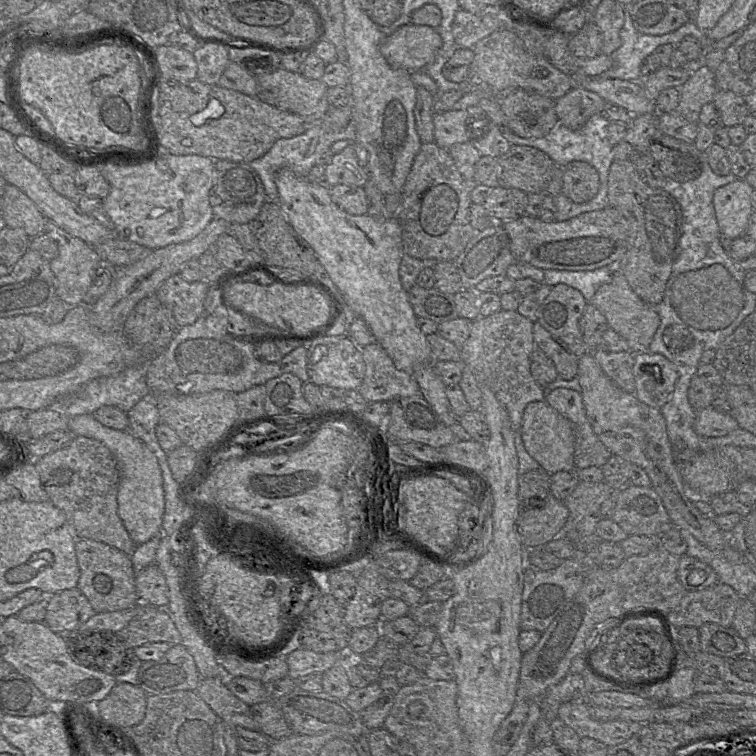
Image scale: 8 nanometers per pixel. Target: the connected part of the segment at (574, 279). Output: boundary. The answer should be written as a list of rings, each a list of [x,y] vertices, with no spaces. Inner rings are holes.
[[[602,267],[595,270],[567,271],[547,269],[544,271],[543,284],[553,287],[566,284],[582,293],[587,302],[591,302],[598,288],[608,283],[615,267]]]

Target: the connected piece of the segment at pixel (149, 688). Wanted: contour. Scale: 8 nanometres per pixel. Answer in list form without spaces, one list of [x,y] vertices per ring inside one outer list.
[[[181,643],[171,645],[159,660],[143,661],[138,671],[138,686],[146,695],[195,691],[200,680],[193,657]]]

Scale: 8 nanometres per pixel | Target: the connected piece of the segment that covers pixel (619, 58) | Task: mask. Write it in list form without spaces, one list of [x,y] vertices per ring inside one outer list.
[[[626,8],[626,15],[624,25],[620,32],[621,46],[614,51],[610,57],[612,60],[612,66],[609,70],[601,74],[599,77],[594,78],[606,78],[606,79],[620,79],[624,81],[639,81],[641,79],[641,65],[646,57],[654,53],[657,47],[664,44],[672,44],[677,46],[684,37],[694,36],[702,44],[704,44],[704,53],[707,49],[723,49],[726,50],[730,47],[744,32],[745,29],[739,29],[731,35],[712,41],[707,37],[706,32],[700,30],[693,20],[688,20],[677,30],[664,34],[664,35],[647,35],[640,33],[633,24],[629,10]]]

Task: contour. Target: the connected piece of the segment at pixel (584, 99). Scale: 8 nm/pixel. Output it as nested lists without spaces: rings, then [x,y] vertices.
[[[574,86],[555,100],[558,123],[570,130],[579,130],[591,116],[601,113],[605,103],[607,102],[598,94]]]

